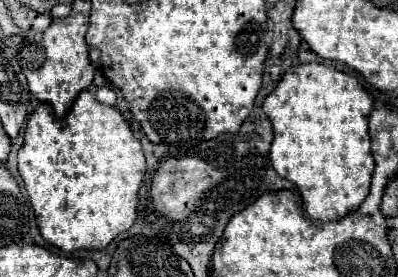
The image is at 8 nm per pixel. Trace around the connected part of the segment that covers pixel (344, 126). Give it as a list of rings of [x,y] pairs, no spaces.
[[[324,63],[290,67],[266,97],[264,113],[274,127],[272,167],[300,189],[310,219],[336,221],[358,209],[366,199],[374,173],[368,135],[370,111],[372,97],[360,81]]]

